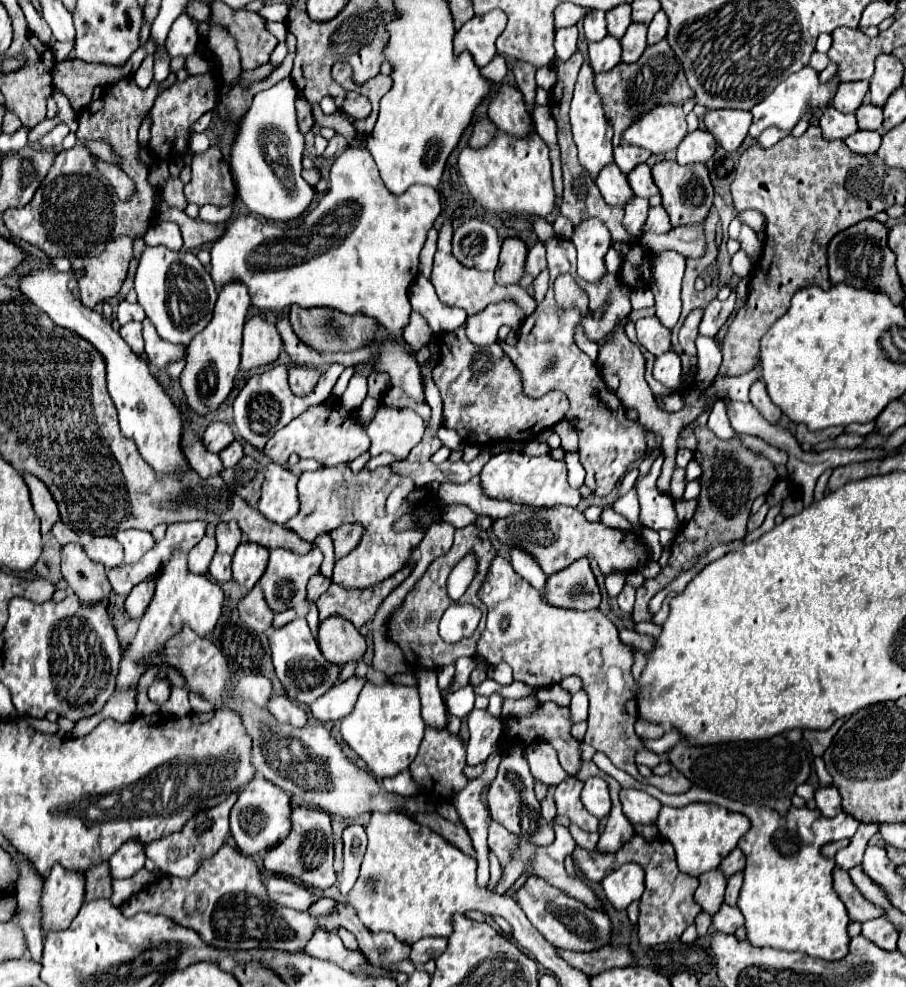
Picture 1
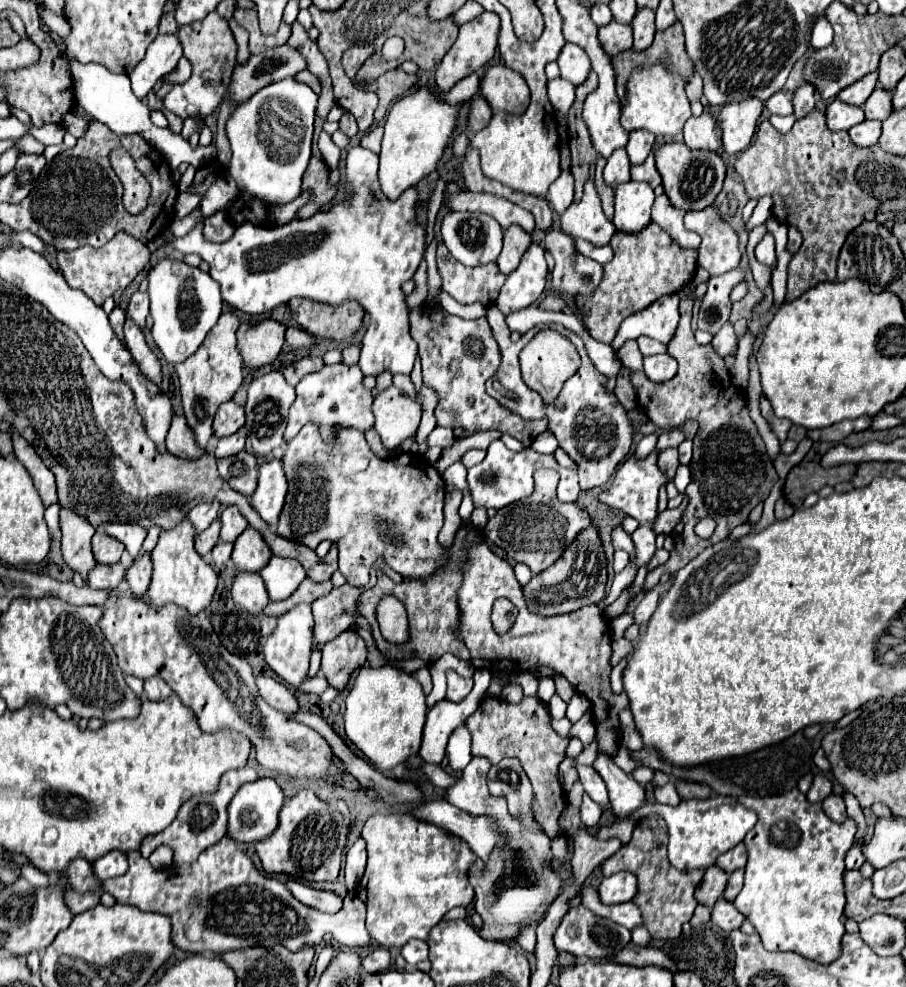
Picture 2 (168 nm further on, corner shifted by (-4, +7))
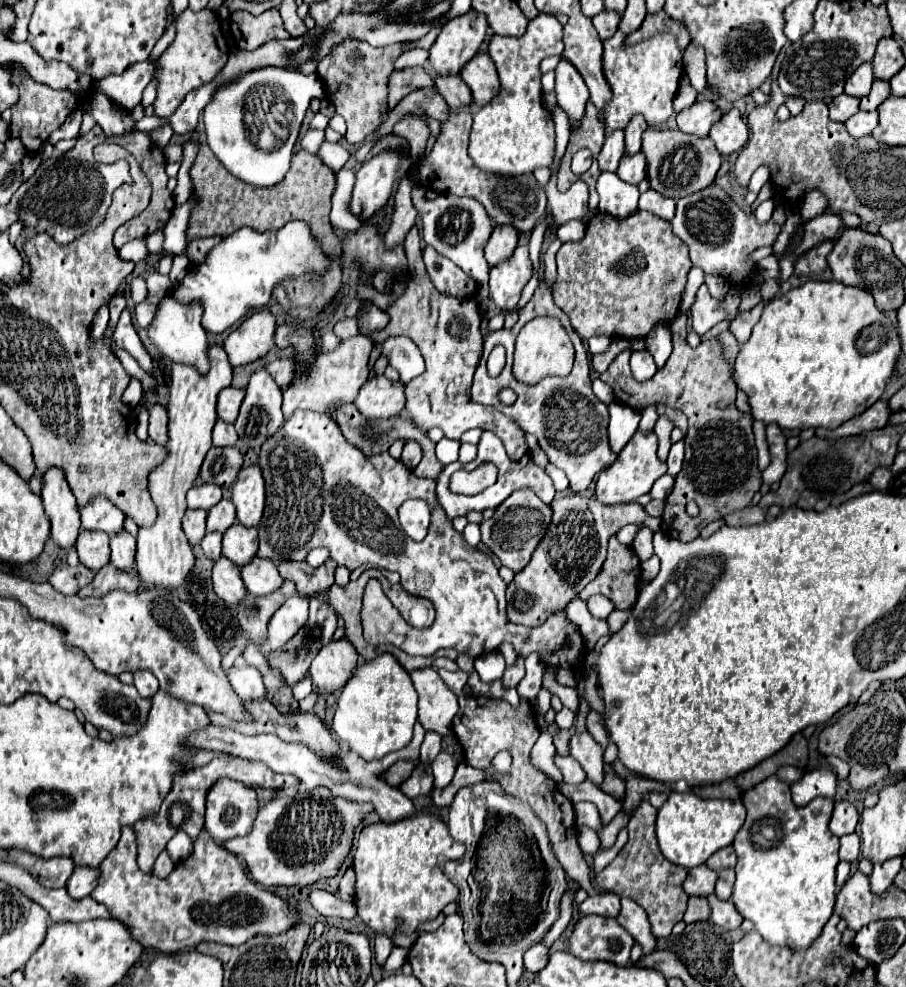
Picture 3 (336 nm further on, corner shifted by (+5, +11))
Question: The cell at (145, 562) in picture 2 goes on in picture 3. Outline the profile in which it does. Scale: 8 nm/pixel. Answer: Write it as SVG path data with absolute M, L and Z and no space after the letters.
M122 530L110 538L110 550L112 550L112 564L120 570L128 570L136 558L136 538L126 530Z

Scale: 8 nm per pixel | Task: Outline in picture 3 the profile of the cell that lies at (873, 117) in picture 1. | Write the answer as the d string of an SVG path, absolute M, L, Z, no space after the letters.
M874 80L870 94L860 100L860 108L862 110L876 110L886 98L890 98L890 84L884 80Z

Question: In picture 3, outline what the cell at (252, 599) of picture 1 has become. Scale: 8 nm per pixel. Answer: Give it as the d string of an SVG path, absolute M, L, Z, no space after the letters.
M220 556L220 560L214 562L212 582L218 598L222 598L230 606L238 604L246 596L246 588L240 580L240 568L224 556Z

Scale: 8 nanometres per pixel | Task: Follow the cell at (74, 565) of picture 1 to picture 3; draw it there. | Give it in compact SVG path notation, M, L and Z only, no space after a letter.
M48 468L44 472L40 498L52 522L52 538L60 548L72 548L80 532L80 514L62 468Z

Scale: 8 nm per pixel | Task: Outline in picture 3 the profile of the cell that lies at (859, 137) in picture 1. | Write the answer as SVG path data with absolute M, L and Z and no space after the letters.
M858 110L854 116L850 116L846 120L846 128L848 128L850 136L854 136L854 138L872 134L876 124L878 124L878 112L864 112L864 110Z

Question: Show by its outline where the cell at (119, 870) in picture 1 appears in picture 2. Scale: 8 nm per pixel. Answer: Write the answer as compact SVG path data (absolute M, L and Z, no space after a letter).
M109 852L105 856L101 856L99 860L93 862L93 872L99 880L109 880L109 878L115 878L115 876L121 876L127 868L129 868L129 862L125 860L125 852Z

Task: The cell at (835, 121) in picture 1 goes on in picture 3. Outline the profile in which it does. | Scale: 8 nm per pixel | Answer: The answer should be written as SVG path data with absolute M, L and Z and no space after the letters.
M840 94L830 102L830 120L834 122L846 122L852 114L858 112L858 98L848 96L848 94Z

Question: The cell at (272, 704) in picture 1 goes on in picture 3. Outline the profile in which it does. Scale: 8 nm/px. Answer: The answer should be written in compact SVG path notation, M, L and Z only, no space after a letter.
M232 666L226 672L226 676L232 684L232 690L242 700L254 700L254 698L264 698L266 696L262 674L256 668L252 668L252 666L242 666L242 668Z

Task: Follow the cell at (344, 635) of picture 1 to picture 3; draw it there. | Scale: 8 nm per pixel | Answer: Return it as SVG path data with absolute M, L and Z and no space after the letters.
M346 638L326 644L310 666L312 688L318 694L334 694L342 690L352 678L356 662L358 652Z

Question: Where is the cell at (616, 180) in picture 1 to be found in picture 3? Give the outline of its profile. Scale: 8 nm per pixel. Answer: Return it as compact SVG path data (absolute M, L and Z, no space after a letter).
M614 130L608 132L604 146L598 154L598 164L600 170L608 170L608 172L616 172L620 158L624 156L624 132L622 130Z

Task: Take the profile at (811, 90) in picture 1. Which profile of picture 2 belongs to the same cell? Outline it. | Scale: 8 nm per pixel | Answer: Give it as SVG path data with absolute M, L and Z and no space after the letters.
M779 90L771 98L763 102L763 108L769 114L779 114L779 116L789 116L793 114L793 90Z

